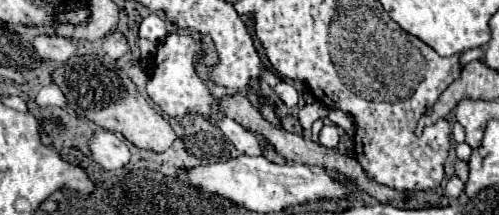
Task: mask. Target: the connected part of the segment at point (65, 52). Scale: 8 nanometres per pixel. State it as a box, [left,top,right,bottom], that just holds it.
[32,33,76,63]

